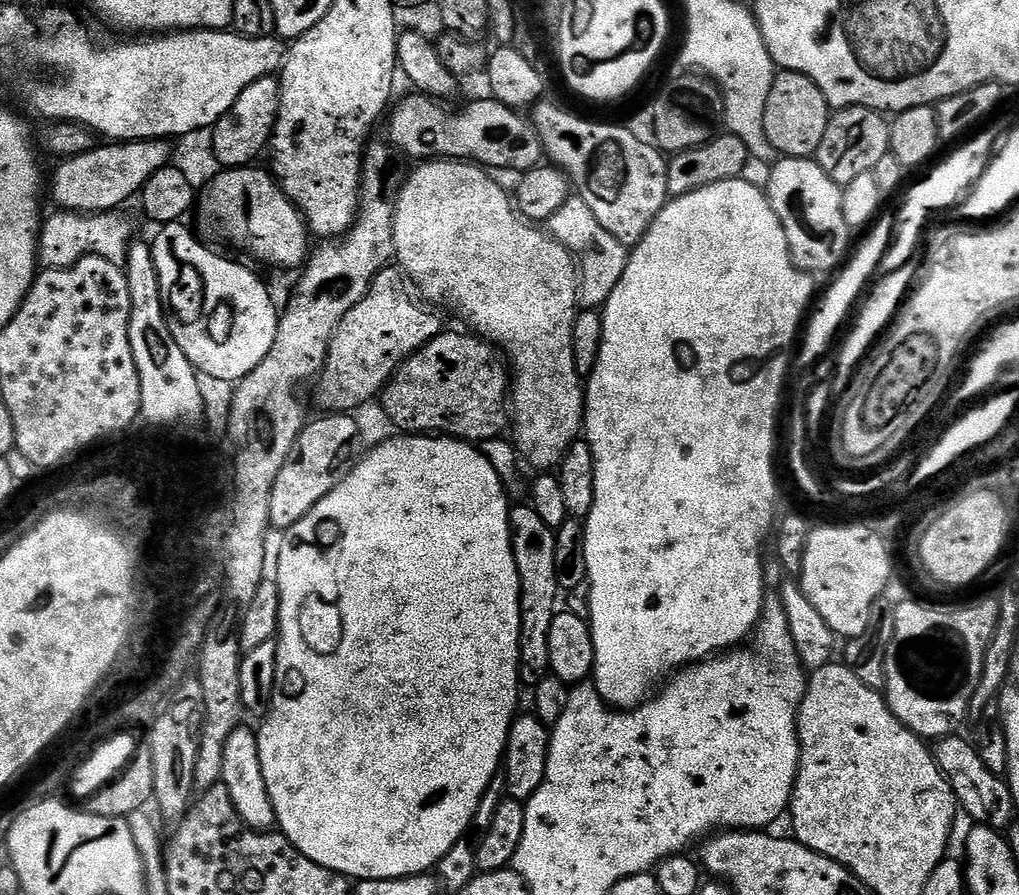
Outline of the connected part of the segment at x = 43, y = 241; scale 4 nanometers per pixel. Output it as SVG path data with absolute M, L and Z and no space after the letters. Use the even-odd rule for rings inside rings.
M56 210L52 217L43 221L38 237L38 260L45 269L68 268L74 262L78 262L84 256L101 256L107 260L117 262L123 261L128 246L134 239L132 224L124 216L119 216L119 211L98 212L85 214L82 212L69 212L67 210Z

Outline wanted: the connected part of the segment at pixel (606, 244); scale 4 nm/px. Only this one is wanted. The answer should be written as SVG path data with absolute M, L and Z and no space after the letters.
M569 198L546 222L547 231L566 251L571 252L578 265L578 304L584 310L603 309L610 298L618 278L628 265L629 253L625 245L620 244L602 226L598 226L598 218L590 211L590 206L578 198Z

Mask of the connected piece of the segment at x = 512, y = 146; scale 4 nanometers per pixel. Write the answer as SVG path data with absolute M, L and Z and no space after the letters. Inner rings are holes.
M411 95L405 100L397 99L391 105L387 117L387 139L393 149L401 153L404 151L408 156L417 156L415 159L420 162L433 158L451 158L475 162L488 170L501 168L504 172L515 174L528 172L541 163L544 147L540 145L540 135L525 117L524 120L520 117L522 115L517 109L509 108L500 100L476 100L466 105L461 112L447 112L444 109L447 107L431 96Z

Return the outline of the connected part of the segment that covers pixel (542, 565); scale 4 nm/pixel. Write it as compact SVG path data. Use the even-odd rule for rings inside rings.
M531 506L513 507L508 513L508 523L513 530L512 553L520 579L520 682L534 686L550 672L550 622L554 622L558 611L556 599L559 601L562 596L554 570L556 534Z

